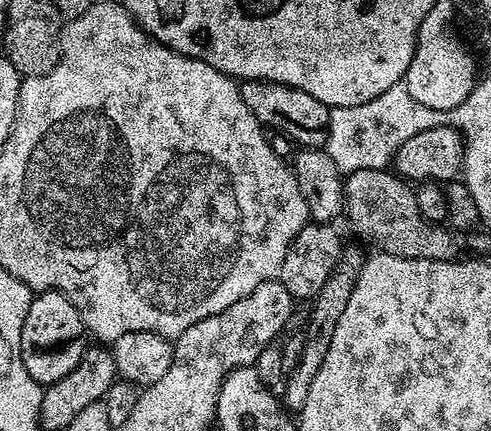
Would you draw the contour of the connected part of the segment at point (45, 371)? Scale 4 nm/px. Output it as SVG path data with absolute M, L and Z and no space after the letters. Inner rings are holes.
M55 289L36 292L29 303L29 315L25 315L21 327L21 359L25 363L25 371L29 371L32 379L44 387L57 383L57 379L65 379L65 375L69 375L69 371L73 371L73 367L77 367L77 363L83 357L83 337L85 338L85 330L81 315L64 293Z

